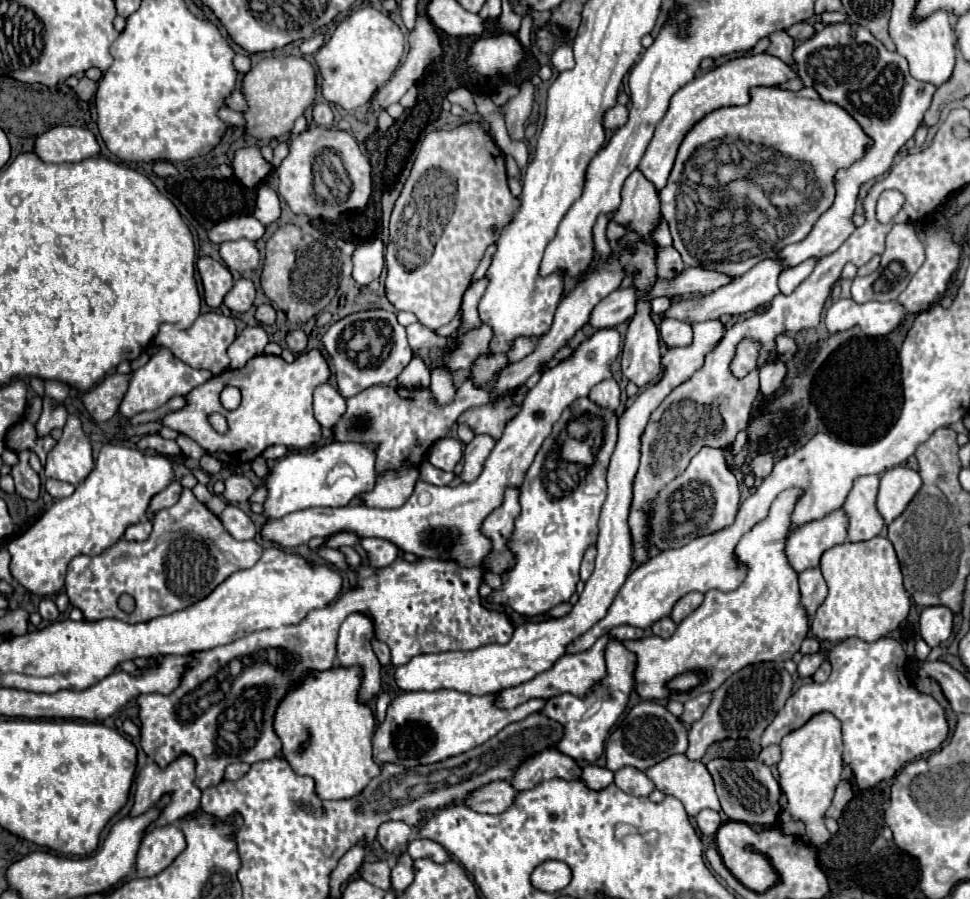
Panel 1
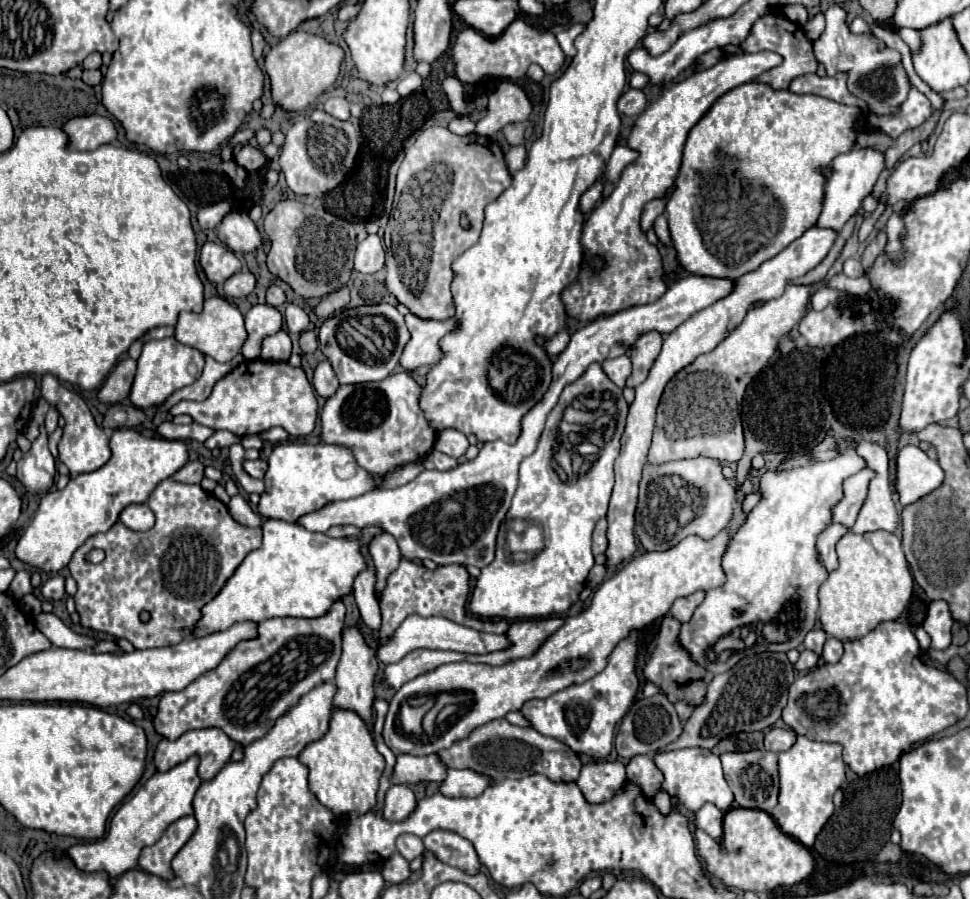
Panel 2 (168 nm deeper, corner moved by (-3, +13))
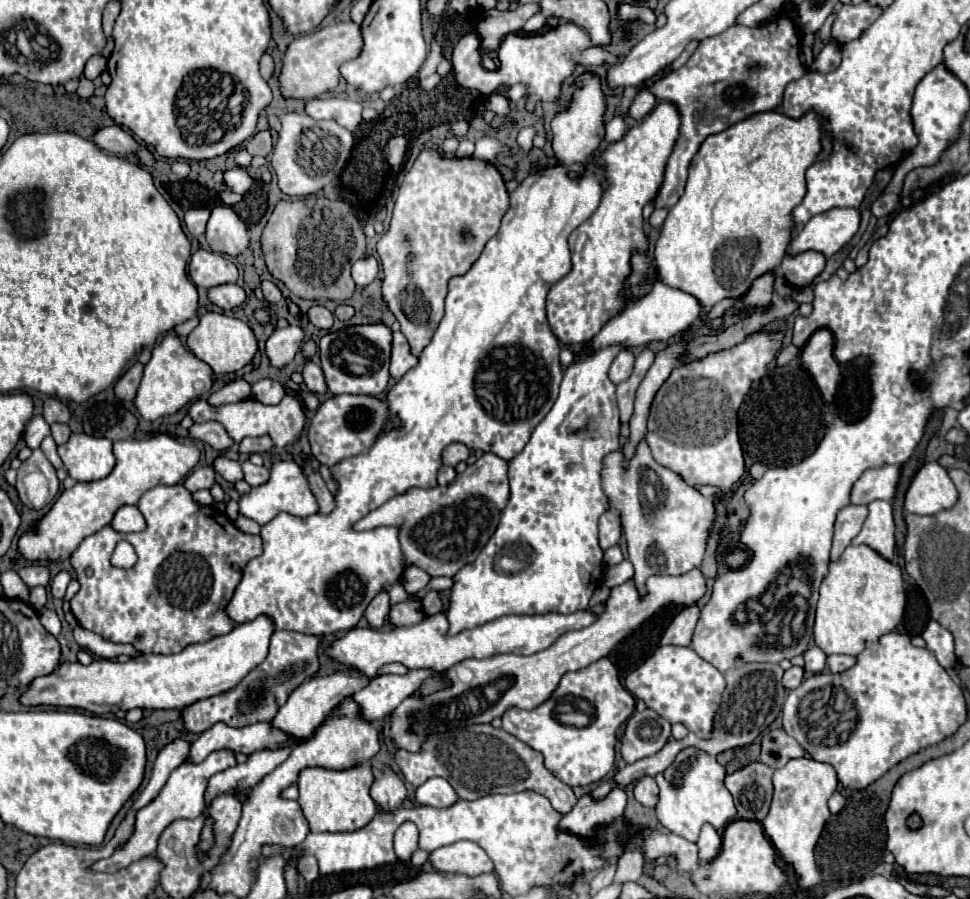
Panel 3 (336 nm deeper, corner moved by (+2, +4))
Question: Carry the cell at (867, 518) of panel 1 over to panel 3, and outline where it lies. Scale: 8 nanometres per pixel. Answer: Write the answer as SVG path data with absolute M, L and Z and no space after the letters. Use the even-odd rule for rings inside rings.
M875 500L869 504L869 516L861 532L853 538L853 544L867 544L885 560L893 560L895 554L895 524L891 504Z

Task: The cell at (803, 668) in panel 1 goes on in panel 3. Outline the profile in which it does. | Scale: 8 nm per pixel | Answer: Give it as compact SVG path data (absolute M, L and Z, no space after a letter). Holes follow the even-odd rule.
M791 666L791 668L785 672L785 676L783 676L783 686L785 686L787 690L793 690L793 688L797 688L797 686L801 684L801 680L803 680L803 668Z

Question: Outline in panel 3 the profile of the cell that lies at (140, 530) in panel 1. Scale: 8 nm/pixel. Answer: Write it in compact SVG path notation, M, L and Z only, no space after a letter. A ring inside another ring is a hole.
M121 506L115 512L111 526L117 532L141 532L145 528L145 520L143 520L143 514L139 512L137 506Z

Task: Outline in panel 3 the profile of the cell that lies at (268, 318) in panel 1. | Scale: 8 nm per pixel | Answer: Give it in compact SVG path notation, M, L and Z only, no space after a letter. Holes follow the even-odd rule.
M263 280L263 282L261 282L261 290L263 290L263 296L265 296L265 300L267 300L269 304L275 304L275 302L281 300L281 290L277 288L275 282Z

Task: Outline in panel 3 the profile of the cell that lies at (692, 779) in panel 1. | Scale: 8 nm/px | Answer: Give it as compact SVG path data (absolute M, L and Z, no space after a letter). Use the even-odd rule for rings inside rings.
M683 748L675 762L659 776L655 776L655 782L661 790L659 804L655 806L659 824L689 842L697 842L703 824L711 824L717 832L723 832L737 818L733 796L723 782L725 776L727 772L715 760L715 756L709 756L699 748Z

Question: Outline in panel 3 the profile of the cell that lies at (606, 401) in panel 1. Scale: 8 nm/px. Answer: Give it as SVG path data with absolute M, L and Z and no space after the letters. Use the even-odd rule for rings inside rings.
M629 348L621 350L621 352L617 354L617 358L613 360L613 364L611 364L611 370L609 370L611 380L613 380L615 384L627 380L627 378L631 376L631 372L633 372L633 364L635 364L635 354L633 354Z

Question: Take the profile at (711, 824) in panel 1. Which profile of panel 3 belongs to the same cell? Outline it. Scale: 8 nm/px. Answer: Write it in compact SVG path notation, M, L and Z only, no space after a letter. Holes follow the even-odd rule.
M709 824L703 826L701 836L697 840L697 848L699 848L699 860L701 862L711 862L719 852L721 852L721 836L715 828L711 828Z

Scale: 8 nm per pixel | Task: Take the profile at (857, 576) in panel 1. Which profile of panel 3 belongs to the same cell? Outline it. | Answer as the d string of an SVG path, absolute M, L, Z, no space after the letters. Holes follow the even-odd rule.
M847 546L821 582L813 628L815 644L827 654L861 654L867 642L889 634L903 618L905 590L899 566L881 558L869 546Z

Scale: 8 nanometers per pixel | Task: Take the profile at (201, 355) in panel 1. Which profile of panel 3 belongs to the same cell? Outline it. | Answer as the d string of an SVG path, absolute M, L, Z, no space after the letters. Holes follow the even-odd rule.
M207 312L205 316L201 316L199 326L189 334L187 348L197 358L207 362L217 374L233 374L253 362L253 358L259 352L259 340L245 322L231 318L231 316L225 316L225 314Z

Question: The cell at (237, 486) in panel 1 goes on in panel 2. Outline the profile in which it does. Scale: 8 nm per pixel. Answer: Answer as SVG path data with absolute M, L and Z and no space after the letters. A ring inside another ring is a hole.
M258 459L258 461L244 461L244 471L250 477L254 477L254 479L262 479L264 473L266 473L266 469L268 469L268 465L262 459Z

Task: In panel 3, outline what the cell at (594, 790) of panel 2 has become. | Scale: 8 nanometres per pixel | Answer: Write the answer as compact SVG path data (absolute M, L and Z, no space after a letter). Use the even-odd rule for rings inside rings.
M615 788L605 800L599 802L591 800L591 796L585 794L579 798L575 808L561 818L557 828L587 840L595 834L597 828L605 828L615 818L623 816L625 806L627 806L627 796L623 788Z

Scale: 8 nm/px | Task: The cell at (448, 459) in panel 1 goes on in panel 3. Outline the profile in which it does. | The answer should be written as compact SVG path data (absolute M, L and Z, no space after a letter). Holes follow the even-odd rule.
M449 444L443 450L443 464L455 468L459 462L467 460L467 456L469 456L469 448L465 444Z

